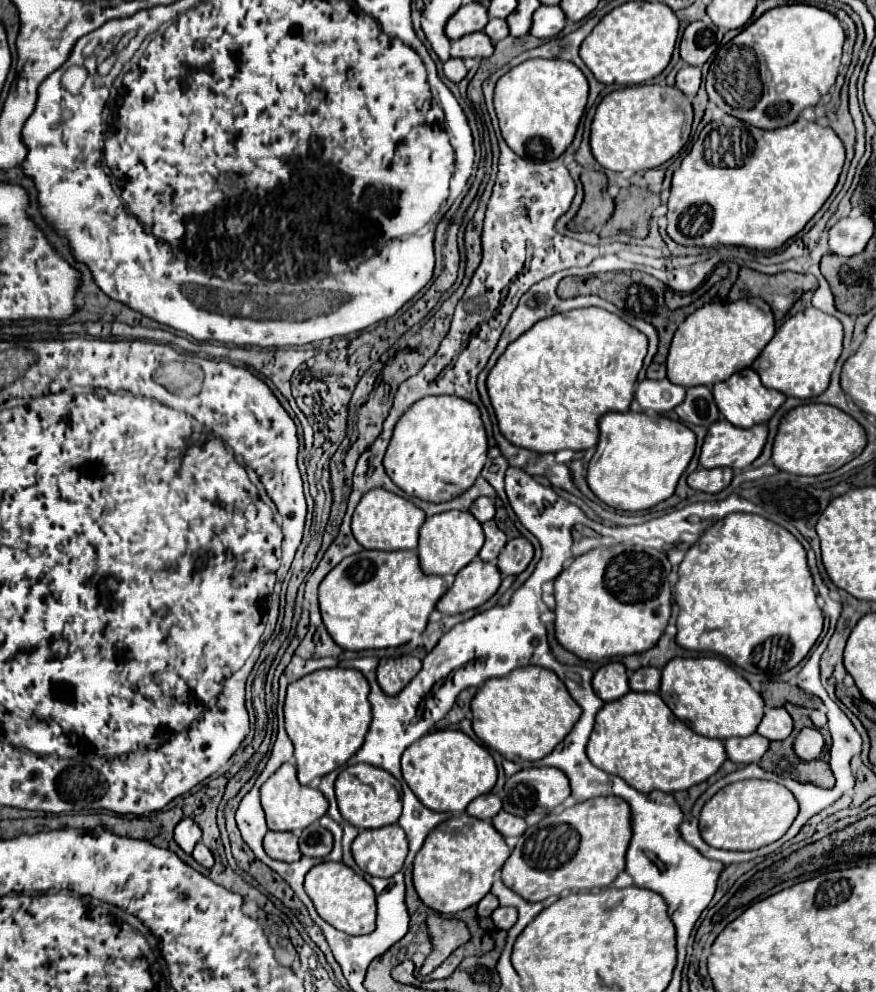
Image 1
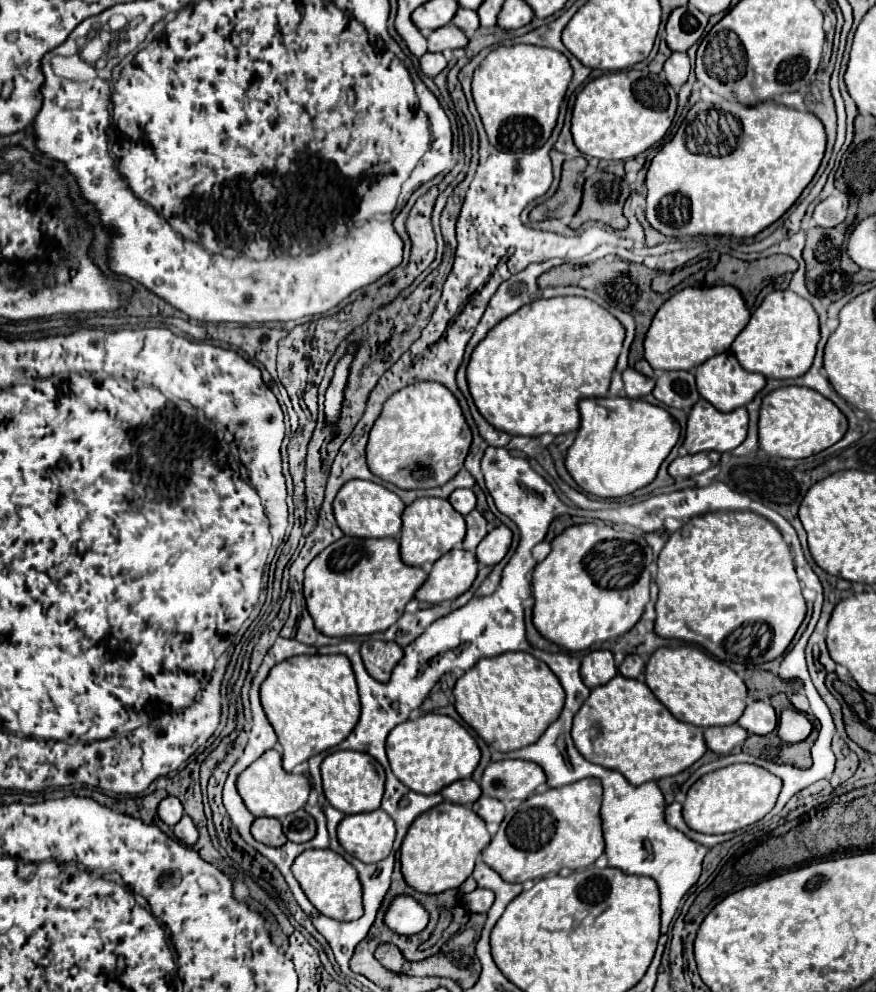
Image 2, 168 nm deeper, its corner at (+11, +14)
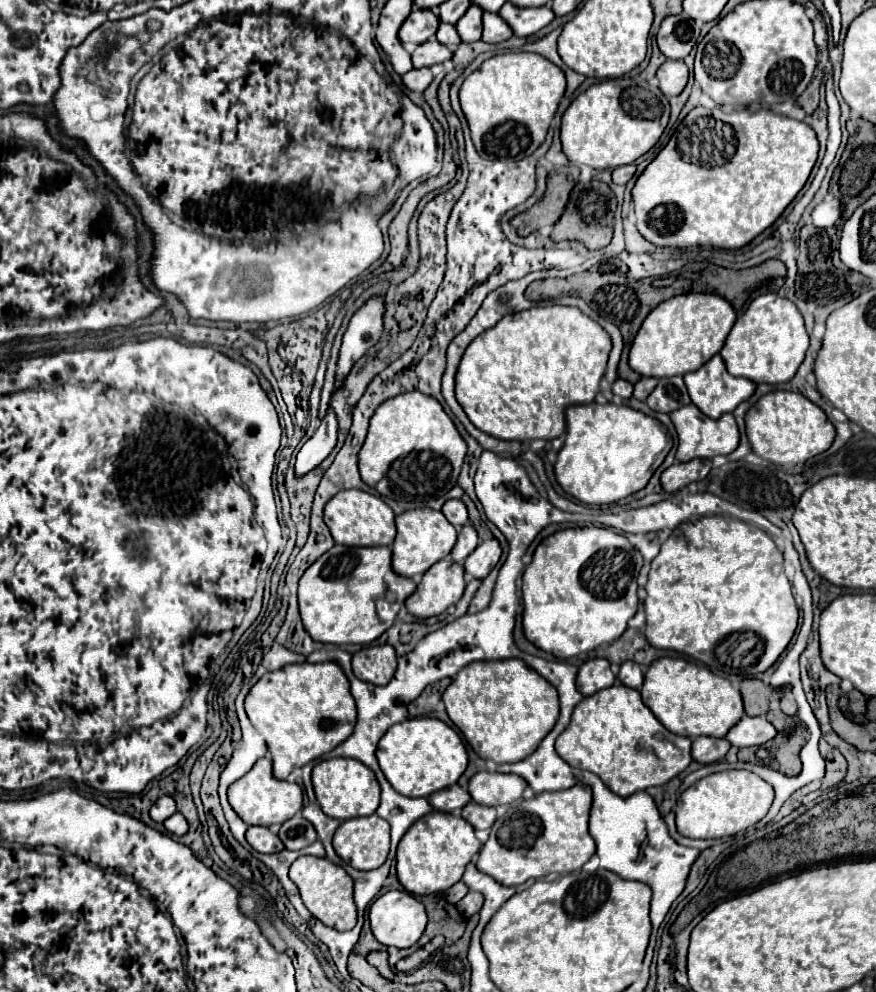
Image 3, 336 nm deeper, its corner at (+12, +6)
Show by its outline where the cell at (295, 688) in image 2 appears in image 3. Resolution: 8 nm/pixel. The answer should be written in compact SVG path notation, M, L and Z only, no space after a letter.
M335 662L289 664L281 670L267 672L249 690L245 712L253 728L265 738L277 780L285 780L291 770L331 752L351 736L357 718L349 680Z

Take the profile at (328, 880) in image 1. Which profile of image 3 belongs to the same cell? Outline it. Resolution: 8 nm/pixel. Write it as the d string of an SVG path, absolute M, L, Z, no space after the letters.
M301 856L293 862L289 878L297 884L299 894L307 910L335 930L351 930L357 924L357 908L353 902L353 880L341 866L335 866L327 858Z

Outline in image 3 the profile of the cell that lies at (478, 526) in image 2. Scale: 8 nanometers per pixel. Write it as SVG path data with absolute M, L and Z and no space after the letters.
M465 524L457 536L457 542L451 550L451 558L457 562L457 564L463 564L463 560L477 548L479 544L479 538L477 538L477 532L471 524Z

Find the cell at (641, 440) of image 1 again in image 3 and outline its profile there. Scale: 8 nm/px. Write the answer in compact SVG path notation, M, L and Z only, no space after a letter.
M611 402L569 406L565 424L565 444L557 454L555 478L569 496L585 504L611 504L645 488L673 446L659 420Z

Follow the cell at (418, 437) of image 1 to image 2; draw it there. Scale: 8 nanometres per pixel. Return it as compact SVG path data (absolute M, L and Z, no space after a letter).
M418 382L386 400L370 432L366 456L370 470L384 482L404 490L436 488L464 466L470 442L472 432L456 396L438 382Z

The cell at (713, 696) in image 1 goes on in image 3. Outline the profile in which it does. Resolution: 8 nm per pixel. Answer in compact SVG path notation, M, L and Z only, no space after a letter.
M663 657L655 660L645 672L645 682L639 692L645 706L669 732L687 738L723 738L743 716L741 692L733 688L729 680L711 672L703 664L682 657Z

